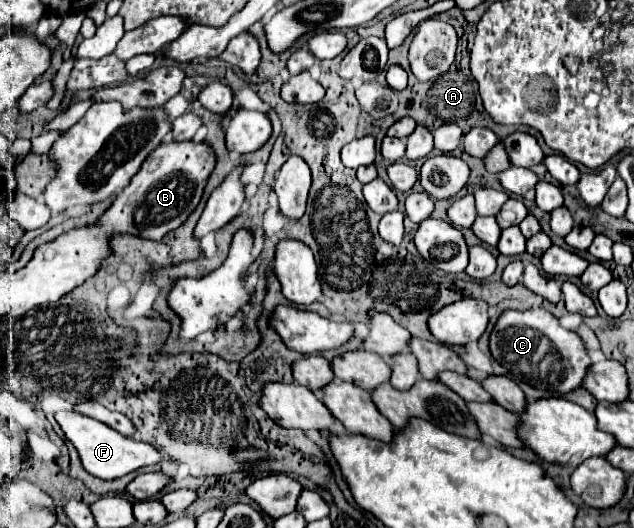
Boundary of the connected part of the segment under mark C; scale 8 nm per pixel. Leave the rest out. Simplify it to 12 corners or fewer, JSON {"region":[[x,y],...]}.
{"region":[[544,308],[504,312],[490,336],[510,376],[552,394],[580,388],[582,338]]}

